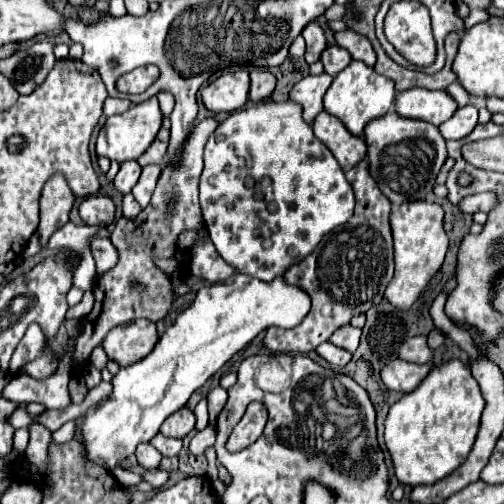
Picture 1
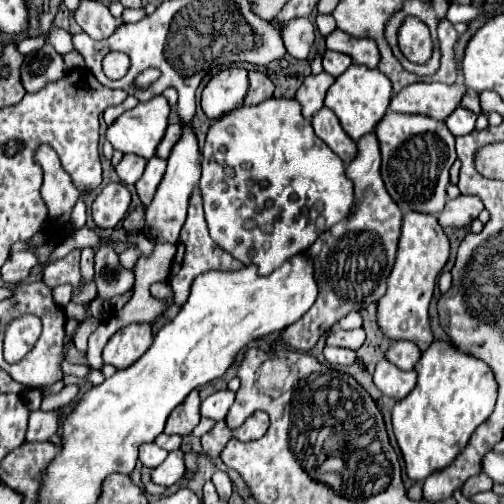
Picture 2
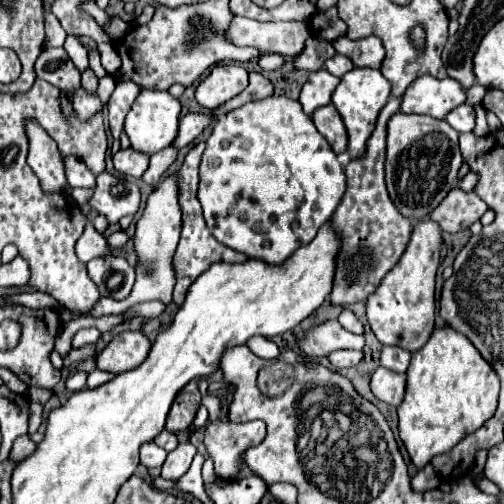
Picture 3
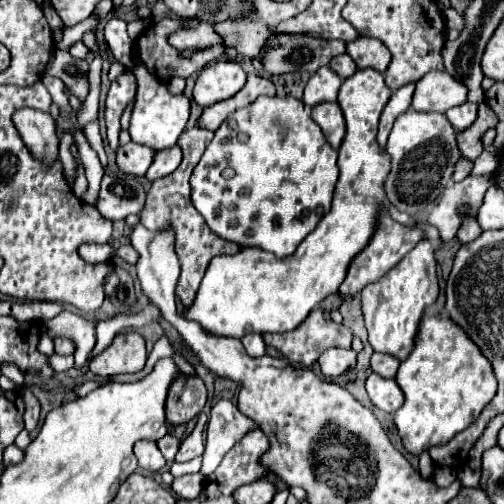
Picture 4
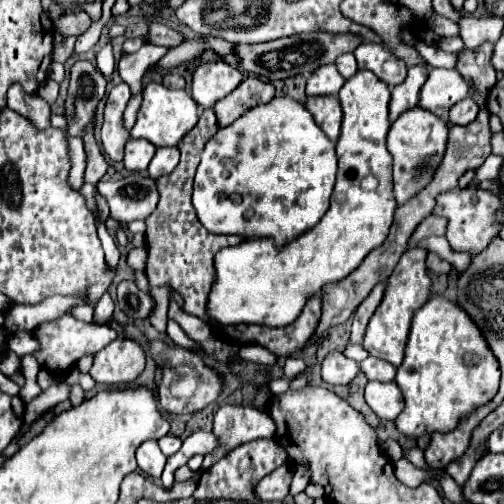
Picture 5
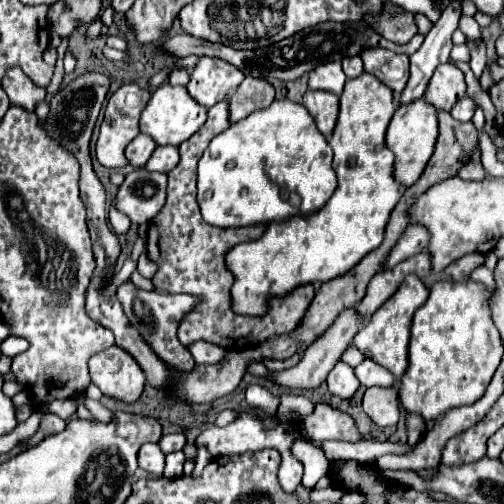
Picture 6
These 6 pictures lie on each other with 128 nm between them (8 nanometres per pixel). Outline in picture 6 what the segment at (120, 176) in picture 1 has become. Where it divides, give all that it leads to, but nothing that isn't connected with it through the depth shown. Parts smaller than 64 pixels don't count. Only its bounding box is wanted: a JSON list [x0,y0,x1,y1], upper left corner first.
[126,134,156,168]

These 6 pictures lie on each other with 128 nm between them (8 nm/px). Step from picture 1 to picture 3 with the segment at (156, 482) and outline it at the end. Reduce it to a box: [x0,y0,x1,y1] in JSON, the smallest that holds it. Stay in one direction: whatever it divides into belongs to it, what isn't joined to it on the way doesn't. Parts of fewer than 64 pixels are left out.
[160,442,196,480]

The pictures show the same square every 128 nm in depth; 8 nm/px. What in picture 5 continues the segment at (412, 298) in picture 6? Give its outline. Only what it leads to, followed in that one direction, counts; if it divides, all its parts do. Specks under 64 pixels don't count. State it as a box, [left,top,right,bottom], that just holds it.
[362,248,432,368]

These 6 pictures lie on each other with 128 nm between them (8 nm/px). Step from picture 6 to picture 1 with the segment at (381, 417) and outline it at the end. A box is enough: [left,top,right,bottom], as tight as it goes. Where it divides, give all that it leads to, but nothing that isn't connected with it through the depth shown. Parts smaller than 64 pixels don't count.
[380,358,432,394]

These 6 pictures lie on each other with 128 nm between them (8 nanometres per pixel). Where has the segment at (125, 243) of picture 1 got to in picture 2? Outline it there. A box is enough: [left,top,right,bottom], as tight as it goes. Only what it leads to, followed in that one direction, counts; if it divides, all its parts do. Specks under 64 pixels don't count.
[120,246,140,268]

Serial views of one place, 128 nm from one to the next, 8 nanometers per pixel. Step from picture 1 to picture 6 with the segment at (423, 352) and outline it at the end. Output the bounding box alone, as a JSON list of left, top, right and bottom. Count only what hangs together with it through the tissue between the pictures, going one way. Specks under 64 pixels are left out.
[354,358,394,388]

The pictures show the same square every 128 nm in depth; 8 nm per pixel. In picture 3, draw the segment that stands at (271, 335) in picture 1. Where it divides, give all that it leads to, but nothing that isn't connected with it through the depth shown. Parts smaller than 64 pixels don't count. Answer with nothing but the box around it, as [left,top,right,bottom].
[330,96,414,304]

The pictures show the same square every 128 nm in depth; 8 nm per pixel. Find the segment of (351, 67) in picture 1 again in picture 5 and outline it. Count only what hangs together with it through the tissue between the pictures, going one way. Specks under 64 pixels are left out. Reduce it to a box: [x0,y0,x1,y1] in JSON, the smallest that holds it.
[208,70,396,328]

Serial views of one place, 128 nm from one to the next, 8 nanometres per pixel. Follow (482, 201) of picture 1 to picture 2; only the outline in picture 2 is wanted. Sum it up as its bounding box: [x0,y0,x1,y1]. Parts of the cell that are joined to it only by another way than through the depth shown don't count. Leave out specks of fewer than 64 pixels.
[438,194,484,228]

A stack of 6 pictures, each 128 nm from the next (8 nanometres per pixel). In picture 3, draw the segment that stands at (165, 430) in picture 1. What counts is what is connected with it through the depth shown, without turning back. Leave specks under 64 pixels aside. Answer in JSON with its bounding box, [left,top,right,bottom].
[166,380,202,432]

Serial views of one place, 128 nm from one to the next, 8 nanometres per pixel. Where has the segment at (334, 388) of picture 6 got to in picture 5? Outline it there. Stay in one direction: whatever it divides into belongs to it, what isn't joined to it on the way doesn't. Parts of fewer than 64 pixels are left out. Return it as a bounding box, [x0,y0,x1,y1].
[322,352,360,386]

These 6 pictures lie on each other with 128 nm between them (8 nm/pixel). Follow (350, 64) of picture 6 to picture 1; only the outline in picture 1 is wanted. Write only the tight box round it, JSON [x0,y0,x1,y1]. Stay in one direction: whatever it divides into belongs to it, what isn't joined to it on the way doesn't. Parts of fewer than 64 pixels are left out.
[320,46,352,76]

